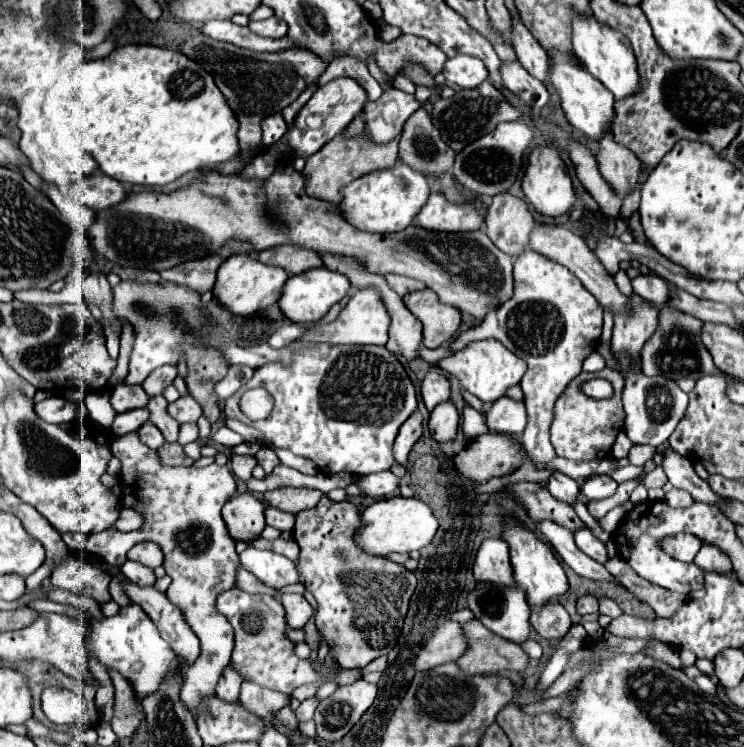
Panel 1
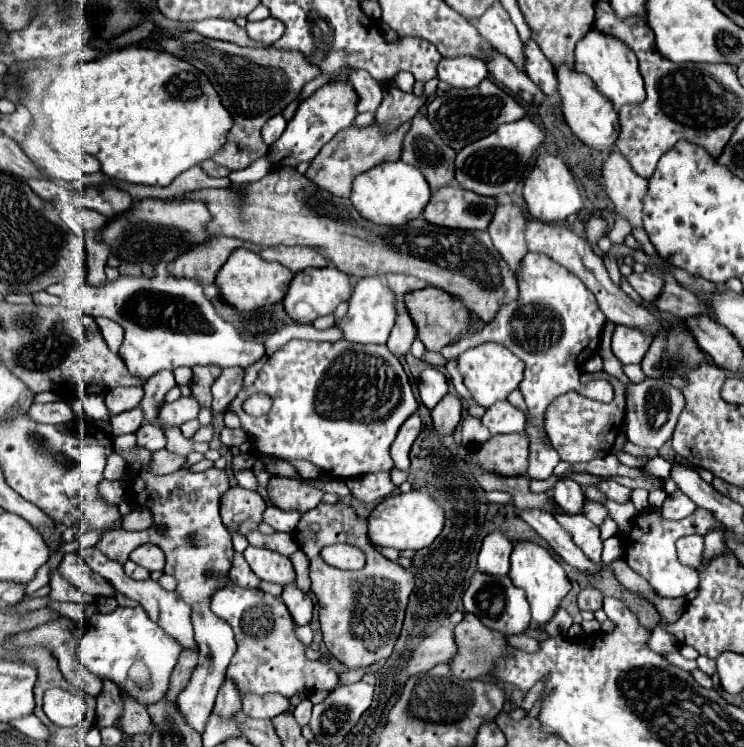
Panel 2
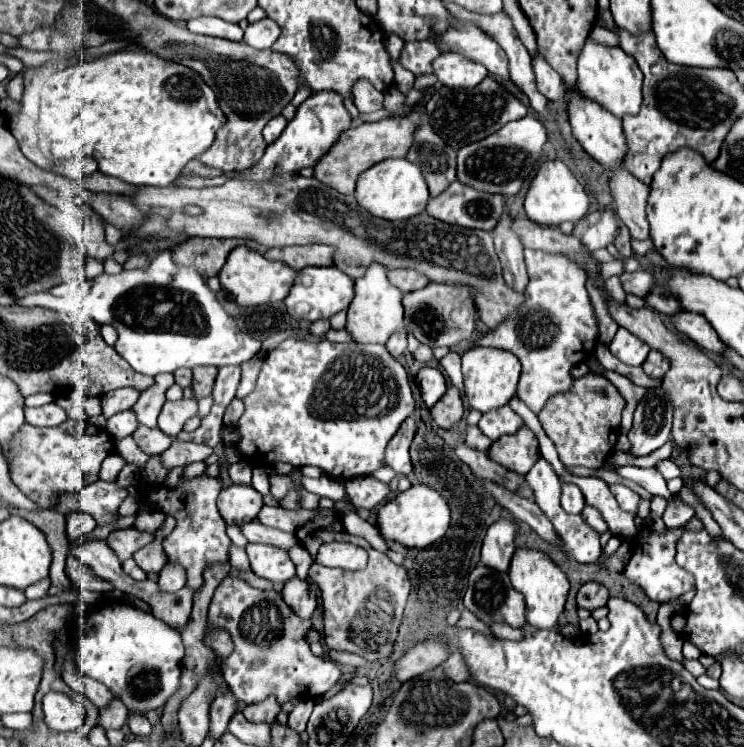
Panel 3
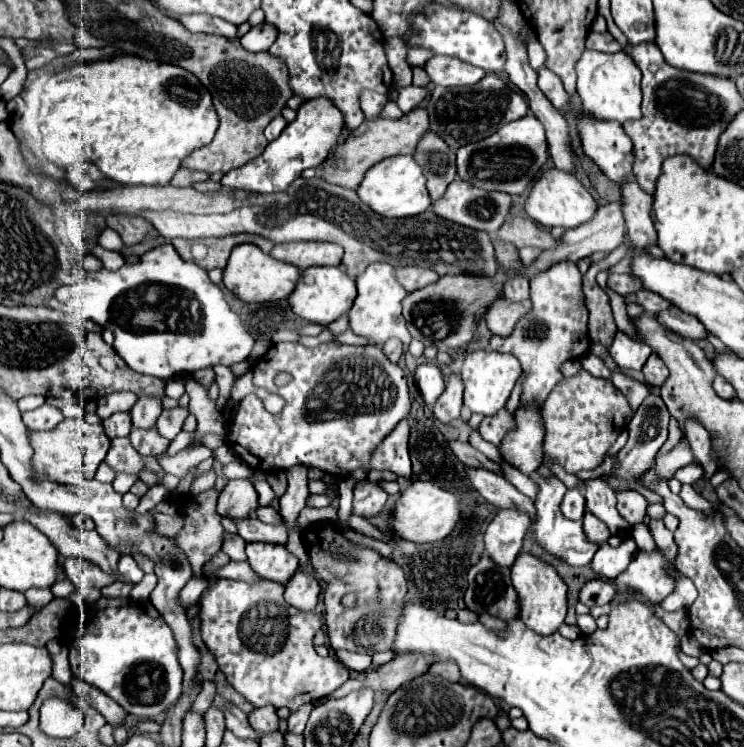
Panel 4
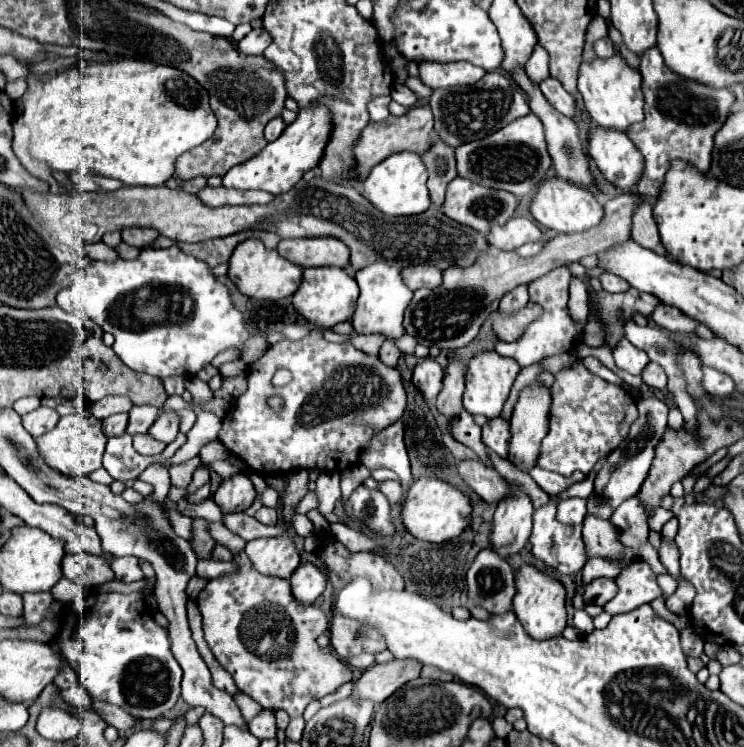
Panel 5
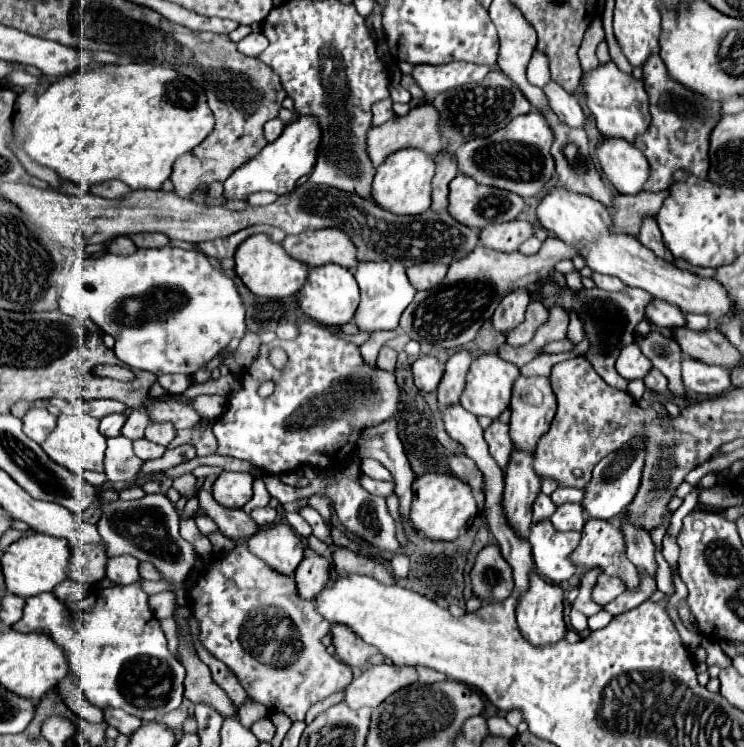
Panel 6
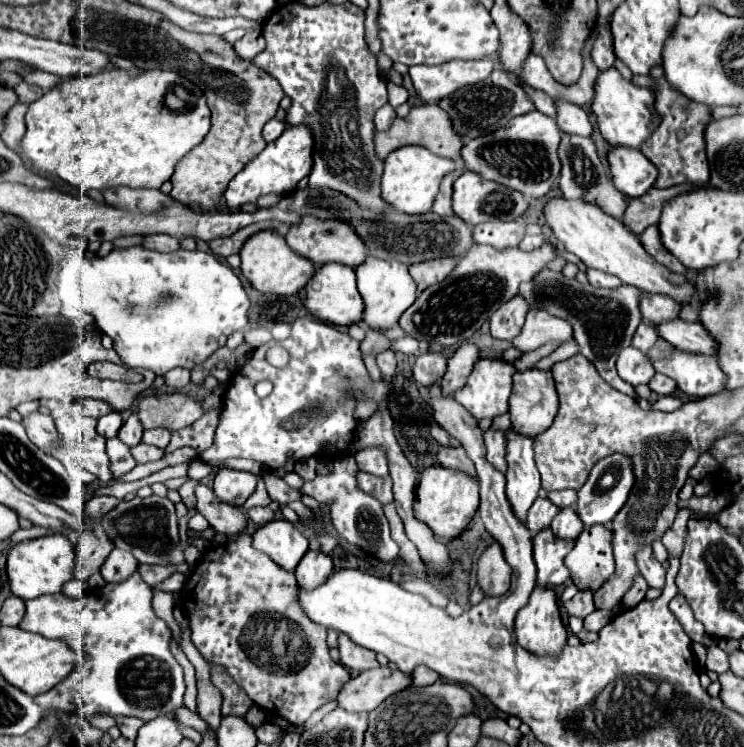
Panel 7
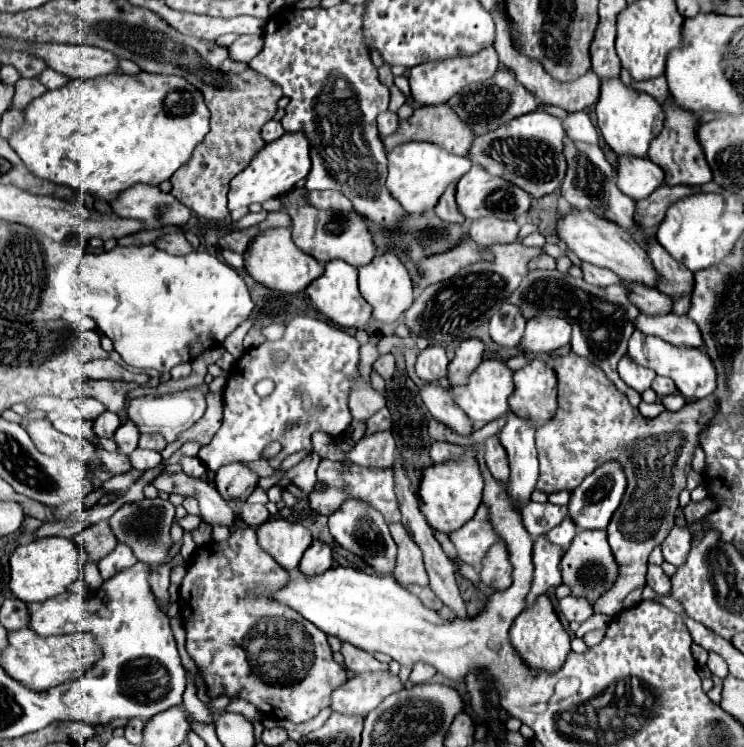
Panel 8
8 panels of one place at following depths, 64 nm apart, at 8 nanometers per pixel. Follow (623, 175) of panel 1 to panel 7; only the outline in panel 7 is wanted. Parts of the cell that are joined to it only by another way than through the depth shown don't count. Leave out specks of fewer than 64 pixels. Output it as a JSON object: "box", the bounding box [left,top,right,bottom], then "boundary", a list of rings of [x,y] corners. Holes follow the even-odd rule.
{"box":[640,226,686,274],"boundary":[[[648,226],[642,234],[640,234],[640,242],[642,246],[646,248],[648,254],[652,254],[660,264],[668,266],[672,272],[678,272],[678,274],[686,274],[686,268],[664,248],[664,244],[660,242],[660,232],[658,232],[658,226]]]}

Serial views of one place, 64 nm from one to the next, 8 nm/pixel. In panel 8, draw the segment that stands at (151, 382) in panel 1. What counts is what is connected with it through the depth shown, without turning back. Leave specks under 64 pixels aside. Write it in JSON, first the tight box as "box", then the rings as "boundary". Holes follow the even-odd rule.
{"box":[114,420,140,454],"boundary":[[[126,420],[126,424],[122,424],[114,434],[114,440],[118,442],[118,448],[124,454],[132,454],[136,450],[138,438],[140,438],[140,430],[136,428],[136,424],[132,424],[132,420]]]}

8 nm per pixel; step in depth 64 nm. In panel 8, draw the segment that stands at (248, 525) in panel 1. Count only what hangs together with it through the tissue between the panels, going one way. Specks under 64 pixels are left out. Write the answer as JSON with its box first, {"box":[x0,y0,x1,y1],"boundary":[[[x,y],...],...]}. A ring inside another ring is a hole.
{"box":[214,462,258,500],"boundary":[[[232,462],[222,466],[216,472],[214,486],[224,500],[246,500],[258,484],[258,474],[240,462]]]}

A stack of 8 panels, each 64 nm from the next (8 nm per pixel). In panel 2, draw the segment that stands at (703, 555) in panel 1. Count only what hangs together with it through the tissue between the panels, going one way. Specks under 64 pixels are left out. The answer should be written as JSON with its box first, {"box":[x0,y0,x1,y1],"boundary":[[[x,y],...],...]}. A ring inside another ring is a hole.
{"box":[704,530,724,560],"boundary":[[[712,530],[704,536],[704,560],[710,560],[712,556],[720,556],[720,552],[724,552],[724,542],[722,542],[722,534],[718,530]]]}

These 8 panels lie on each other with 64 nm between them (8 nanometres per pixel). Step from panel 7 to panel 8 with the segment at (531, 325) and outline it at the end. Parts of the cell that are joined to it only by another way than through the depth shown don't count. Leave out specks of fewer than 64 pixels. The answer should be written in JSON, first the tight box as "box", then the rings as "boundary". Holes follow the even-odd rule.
{"box":[520,316,572,354],"boundary":[[[538,316],[526,322],[520,348],[534,354],[552,352],[560,346],[566,346],[570,342],[570,334],[572,334],[572,326],[566,320]]]}

